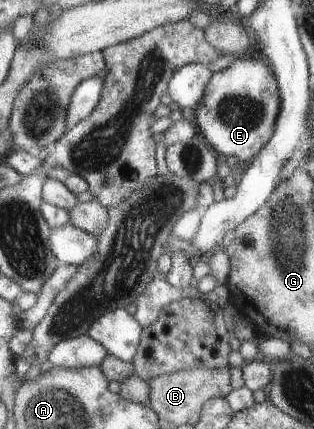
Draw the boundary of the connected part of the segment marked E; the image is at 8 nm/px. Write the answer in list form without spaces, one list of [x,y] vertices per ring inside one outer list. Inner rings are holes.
[[[248,54],[239,56],[229,67],[214,74],[212,82],[207,86],[202,104],[195,109],[197,123],[205,134],[207,141],[219,154],[237,156],[243,162],[253,161],[255,156],[265,148],[274,136],[275,126],[281,113],[281,94],[276,73],[267,62],[252,58]]]

